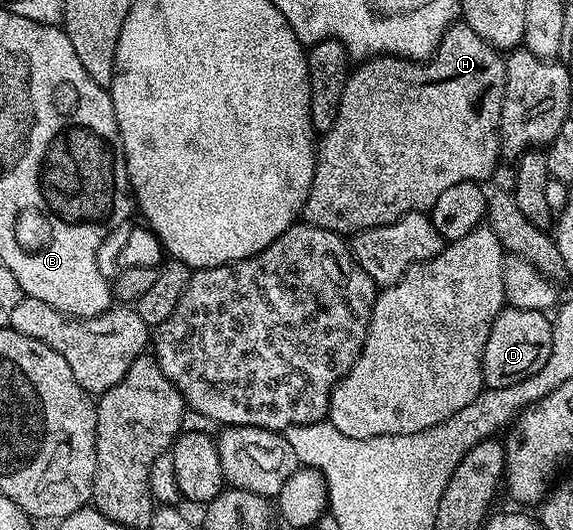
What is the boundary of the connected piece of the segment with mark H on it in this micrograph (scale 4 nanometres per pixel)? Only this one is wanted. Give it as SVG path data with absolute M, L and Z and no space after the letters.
M463 22L450 24L437 46L436 52L428 60L405 60L401 56L370 56L360 61L350 71L347 82L343 86L343 98L339 98L339 114L335 118L335 126L320 137L316 145L317 165L311 182L311 190L307 194L307 202L303 213L306 224L314 224L328 232L338 234L356 234L366 232L368 228L378 228L384 224L393 224L408 212L428 213L433 203L447 190L447 186L455 186L459 182L485 182L485 179L497 168L497 160L501 154L501 107L505 97L505 56L498 49L491 47L471 26Z

